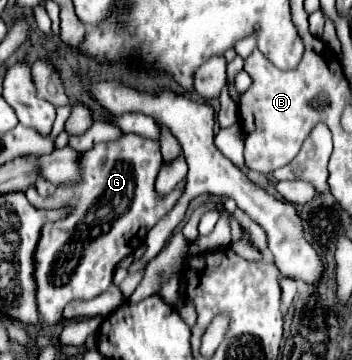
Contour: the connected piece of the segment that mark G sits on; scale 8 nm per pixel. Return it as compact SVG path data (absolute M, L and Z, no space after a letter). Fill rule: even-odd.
M126 134L114 142L96 144L92 150L84 154L82 160L82 174L84 182L74 188L58 188L52 196L42 198L34 188L26 190L26 198L38 206L48 210L58 210L70 206L70 214L64 220L50 222L42 228L42 238L36 250L36 296L38 296L38 311L42 322L63 324L63 310L66 304L74 300L92 300L112 284L116 264L136 252L144 240L148 230L170 212L184 190L184 182L166 196L160 196L154 188L156 176L160 172L160 144L156 140L142 138L138 134Z

